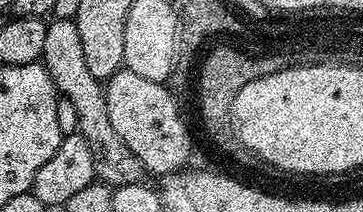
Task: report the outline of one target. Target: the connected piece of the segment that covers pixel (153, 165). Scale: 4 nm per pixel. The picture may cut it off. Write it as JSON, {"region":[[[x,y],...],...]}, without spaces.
{"region":[[[121,68],[115,76],[107,79],[104,95],[114,132],[122,136],[126,148],[138,156],[149,175],[172,174],[179,166],[187,164],[192,154],[192,142],[188,139],[186,118],[164,83],[146,80],[146,76],[138,76],[138,72]]]}

